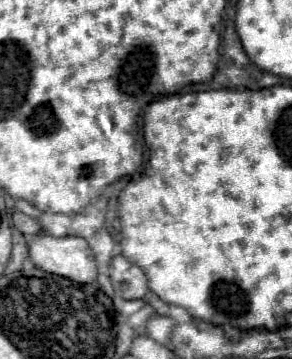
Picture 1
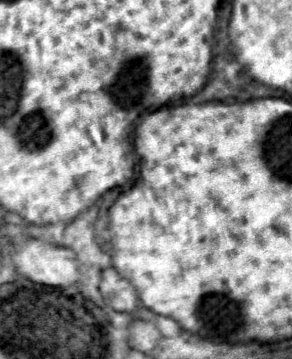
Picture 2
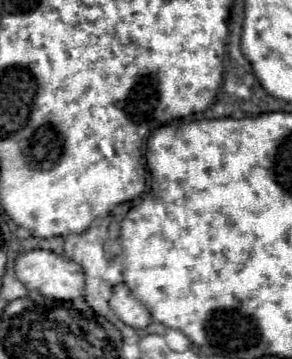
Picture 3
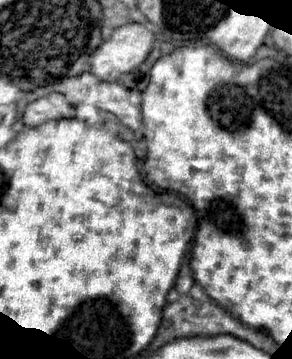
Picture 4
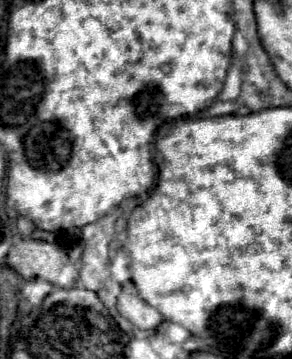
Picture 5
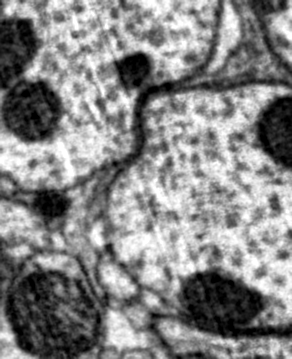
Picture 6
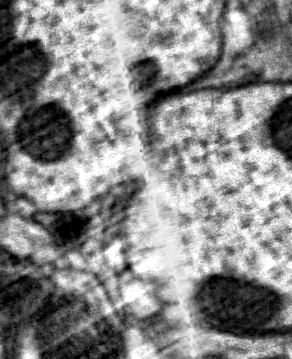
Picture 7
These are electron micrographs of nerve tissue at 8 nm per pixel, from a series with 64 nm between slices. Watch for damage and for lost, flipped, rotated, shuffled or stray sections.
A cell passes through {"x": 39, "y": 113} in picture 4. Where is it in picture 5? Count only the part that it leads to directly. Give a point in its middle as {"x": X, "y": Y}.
{"x": 131, "y": 306}

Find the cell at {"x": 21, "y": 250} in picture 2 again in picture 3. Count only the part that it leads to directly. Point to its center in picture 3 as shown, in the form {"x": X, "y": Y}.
{"x": 41, "y": 270}

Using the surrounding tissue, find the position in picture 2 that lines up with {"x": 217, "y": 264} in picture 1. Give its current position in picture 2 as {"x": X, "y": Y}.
{"x": 207, "y": 276}

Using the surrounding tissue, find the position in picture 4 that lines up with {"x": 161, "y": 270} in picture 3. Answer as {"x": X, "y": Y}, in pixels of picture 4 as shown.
{"x": 68, "y": 156}

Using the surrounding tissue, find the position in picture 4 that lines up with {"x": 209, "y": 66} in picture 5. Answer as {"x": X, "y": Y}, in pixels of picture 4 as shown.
{"x": 226, "y": 286}

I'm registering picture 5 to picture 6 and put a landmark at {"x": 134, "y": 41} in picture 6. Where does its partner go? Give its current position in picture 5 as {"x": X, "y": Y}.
{"x": 149, "y": 74}

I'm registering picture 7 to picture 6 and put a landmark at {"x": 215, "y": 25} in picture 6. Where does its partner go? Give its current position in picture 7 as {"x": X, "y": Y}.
{"x": 221, "y": 27}

